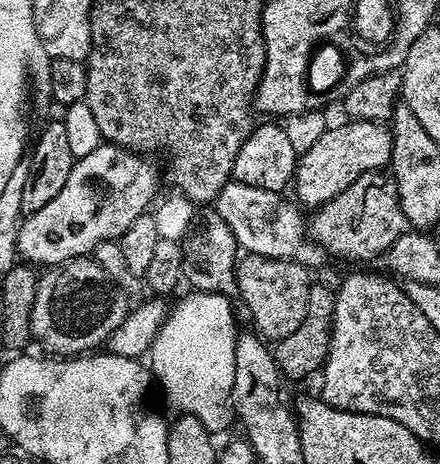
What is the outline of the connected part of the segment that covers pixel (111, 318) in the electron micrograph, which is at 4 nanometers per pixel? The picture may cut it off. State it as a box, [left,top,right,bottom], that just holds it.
[32,256,129,355]

